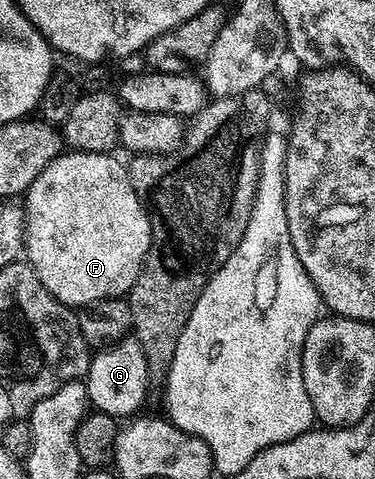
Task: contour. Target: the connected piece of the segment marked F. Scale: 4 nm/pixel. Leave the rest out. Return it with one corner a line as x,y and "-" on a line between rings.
85,150
62,152
37,176
34,184
30,184
30,188
26,192
26,197
23,199
23,201
25,200
22,217
24,220
26,261
28,265
34,268
38,280
42,280
46,292
50,292
50,296
57,298
64,306
83,308
94,304
98,300
118,298
127,295
134,284
134,280
138,280
138,272
144,266
148,249
152,243
152,219
149,211
146,209
145,203
144,206
140,203
143,202
141,195
136,194
134,188
130,188
127,165
123,161
119,162
118,159
112,157
116,156
113,156
111,153
95,154
94,152
86,152

